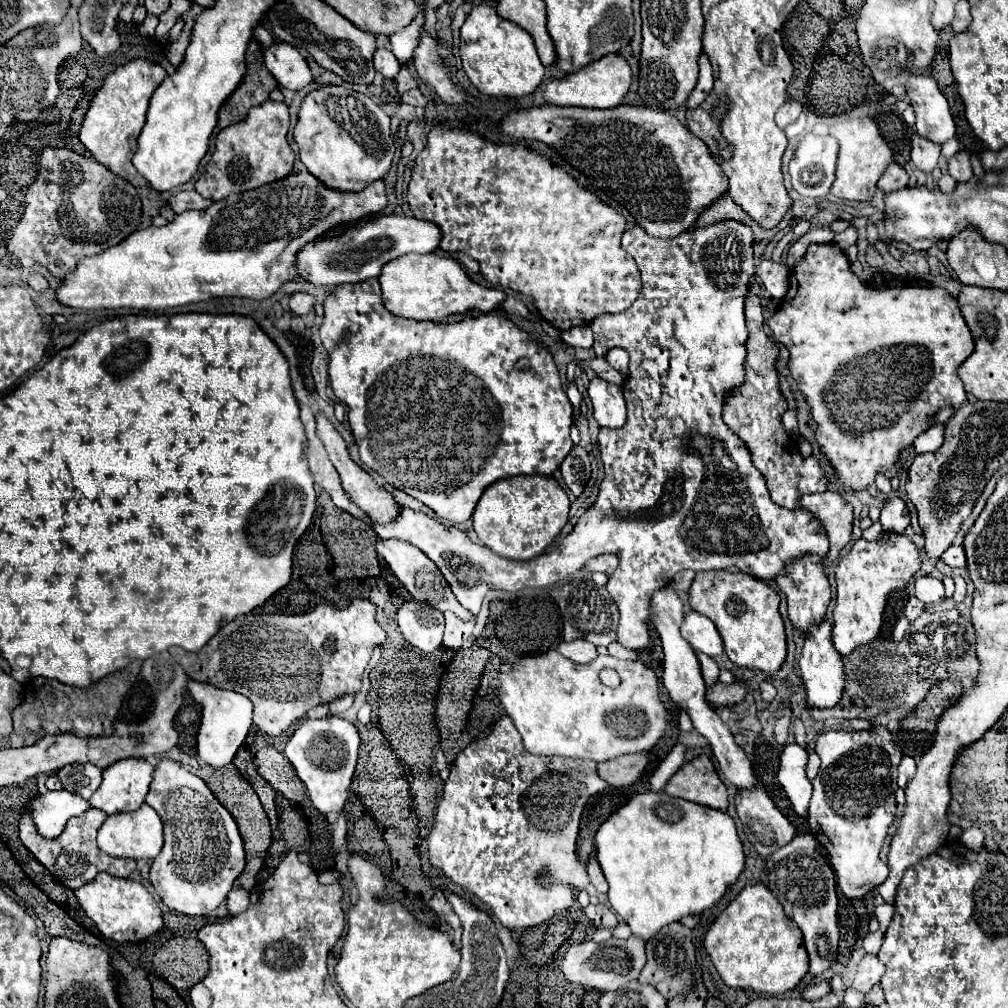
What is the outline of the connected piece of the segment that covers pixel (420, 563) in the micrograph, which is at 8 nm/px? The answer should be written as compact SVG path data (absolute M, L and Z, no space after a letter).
M386 539L386 541L378 541L376 543L376 551L378 551L380 557L384 557L384 561L392 569L392 573L398 577L398 581L410 591L410 595L416 601L424 601L428 605L434 605L442 613L450 611L462 621L474 621L474 615L468 609L460 607L460 603L454 599L452 589L448 587L444 575L440 575L438 567L418 547L412 547L410 543L404 543L400 539Z

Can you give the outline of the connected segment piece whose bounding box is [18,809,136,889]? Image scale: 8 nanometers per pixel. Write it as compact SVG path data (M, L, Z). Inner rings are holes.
M88 809L84 815L72 817L66 827L64 833L56 839L44 839L38 831L36 825L32 823L32 815L28 811L22 813L20 821L18 821L18 831L20 831L20 841L24 843L24 847L66 887L70 889L78 889L84 883L92 881L96 877L96 873L106 871L114 877L130 877L132 871L136 869L136 861L134 859L120 859L120 857L110 857L106 853L102 853L96 845L96 829L102 825L102 821L106 819L106 813L100 809Z

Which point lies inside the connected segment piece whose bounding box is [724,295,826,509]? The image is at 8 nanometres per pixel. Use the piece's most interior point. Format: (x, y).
(754, 410)

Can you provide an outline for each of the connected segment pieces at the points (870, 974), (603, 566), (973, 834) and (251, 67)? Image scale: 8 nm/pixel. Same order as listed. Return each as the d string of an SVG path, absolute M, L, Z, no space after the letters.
M866 955L860 963L858 963L858 973L856 979L852 983L852 987L858 993L868 993L868 989L876 983L880 983L880 977L884 973L884 965L878 961L876 955Z
M610 553L598 555L598 557L590 559L590 561L584 565L584 569L590 571L590 573L602 571L602 573L606 573L606 575L612 575L616 567L618 567L618 557L616 557L616 555L610 555Z
M970 827L962 833L960 843L964 847L970 847L970 851L980 851L984 847L984 833L978 827Z
M252 39L248 45L248 51L246 51L246 75L244 75L240 87L236 87L236 91L220 107L218 127L222 129L222 127L242 121L244 115L252 107L264 103L268 99L270 91L276 87L278 87L278 83L276 83L274 75L264 67L260 43L256 39Z

